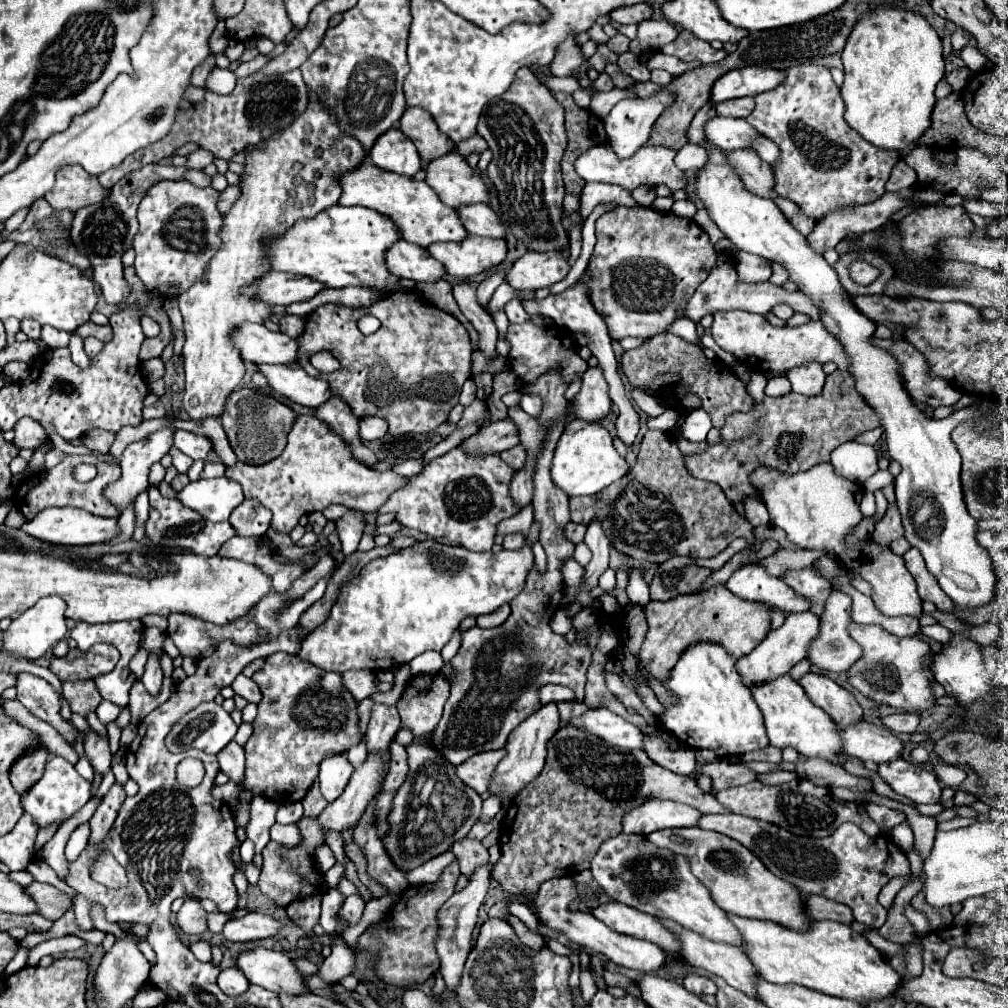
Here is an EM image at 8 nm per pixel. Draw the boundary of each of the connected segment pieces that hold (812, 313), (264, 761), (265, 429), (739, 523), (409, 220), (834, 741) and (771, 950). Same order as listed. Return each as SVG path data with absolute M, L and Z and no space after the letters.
M732 252L718 254L718 262L714 264L714 270L710 270L708 278L698 286L698 290L694 292L690 302L686 302L686 306L682 306L682 314L678 314L678 318L688 318L698 324L706 314L726 312L726 310L746 310L746 312L754 312L754 314L768 314L776 304L788 304L796 312L806 314L810 320L820 318L820 310L810 302L808 296L804 296L800 292L786 292L780 286L774 286L770 282L758 282L758 284L740 282L736 266L734 266L734 262L736 262L734 258L736 256Z
M276 652L266 658L264 666L254 672L252 680L262 690L262 702L258 704L258 716L254 720L254 734L246 742L246 778L244 786L252 790L256 796L266 796L276 804L292 804L300 802L310 790L312 782L318 776L318 764L322 756L332 750L348 750L358 744L358 716L356 716L356 700L344 690L340 682L340 674L318 670L318 666L290 656L286 652Z
M240 388L240 390L234 390L230 398L226 398L226 406L224 406L220 420L230 440L230 446L236 452L240 462L266 464L282 454L288 442L286 436L292 430L296 414L292 408L278 402L274 396L262 394L254 388Z
M648 430L638 456L662 456L662 484L660 484L660 472L656 468L654 458L638 458L634 468L620 478L618 482L610 484L602 494L598 496L570 496L570 520L576 524L588 526L590 520L602 518L602 528L606 534L610 534L610 542L614 550L618 550L624 556L630 556L634 560L646 560L654 564L662 564L672 556L690 556L690 558L712 558L720 554L734 538L743 537L748 544L754 543L752 525L746 518L736 512L736 508L726 500L722 488L712 482L696 480L686 472L684 458L676 458L676 442L670 438L668 432L662 430Z
M366 162L358 166L354 172L344 174L340 178L340 186L342 186L340 206L364 206L390 216L402 230L402 238L406 242L414 242L426 248L434 242L462 242L468 236L458 212L442 204L438 194L426 182L416 182L414 178L386 172Z
M788 674L772 682L752 686L752 696L764 714L764 724L766 724L772 746L776 748L790 746L802 756L822 758L834 766L846 764L848 754L842 750L842 740L838 738L838 726L826 712L822 712L818 706L814 706L808 700L804 688L798 682L794 682Z
M730 914L730 920L738 926L746 942L744 952L760 976L772 984L798 984L860 1004L888 998L900 984L900 974L886 962L886 958L862 934L852 932L846 924L814 922L808 932L794 932L774 922L740 918L734 914Z

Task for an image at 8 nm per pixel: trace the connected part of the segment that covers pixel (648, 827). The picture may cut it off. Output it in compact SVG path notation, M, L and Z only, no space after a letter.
M650 798L648 802L644 802L642 806L634 808L624 816L624 832L648 836L650 832L656 832L662 828L698 826L700 816L702 814L692 806L672 802L672 800Z

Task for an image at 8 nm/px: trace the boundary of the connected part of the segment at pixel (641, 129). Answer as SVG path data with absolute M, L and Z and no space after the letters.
M668 88L658 90L656 94L648 96L648 98L636 98L636 100L620 100L604 118L604 126L610 138L610 146L612 150L618 154L618 158L630 158L638 148L642 148L650 136L650 130L654 126L654 122L658 120L658 116L672 106L676 94Z

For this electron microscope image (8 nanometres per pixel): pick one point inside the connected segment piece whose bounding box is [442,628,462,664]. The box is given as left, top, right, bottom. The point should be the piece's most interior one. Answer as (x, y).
(449, 651)

